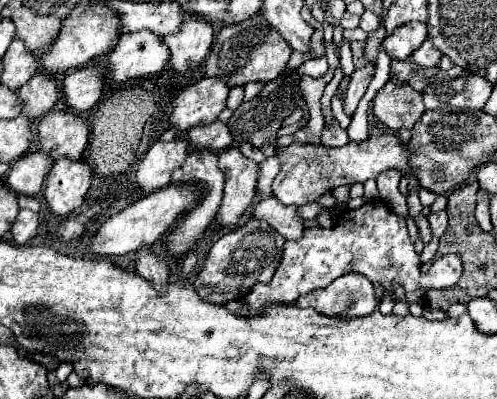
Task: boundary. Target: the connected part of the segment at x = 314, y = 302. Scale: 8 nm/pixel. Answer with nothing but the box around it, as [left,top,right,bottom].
[296,272,378,318]

